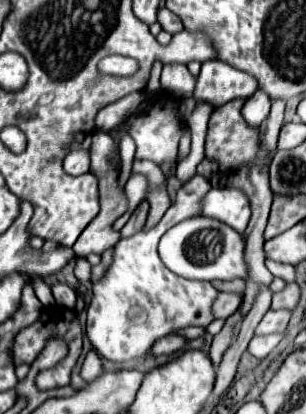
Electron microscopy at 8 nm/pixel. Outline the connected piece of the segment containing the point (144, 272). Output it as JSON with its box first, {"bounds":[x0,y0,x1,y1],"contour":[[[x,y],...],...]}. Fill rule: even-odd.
{"bounds":[87,176,217,362],"contour":[[[193,176],[177,192],[175,204],[165,212],[159,224],[151,230],[137,232],[129,238],[121,238],[115,244],[113,262],[105,276],[93,284],[93,298],[87,308],[87,338],[103,358],[111,362],[145,360],[151,346],[177,330],[187,326],[209,326],[213,318],[213,302],[217,290],[211,282],[187,280],[173,274],[157,254],[159,238],[185,218],[201,214],[201,204],[211,184],[205,176]]]}

